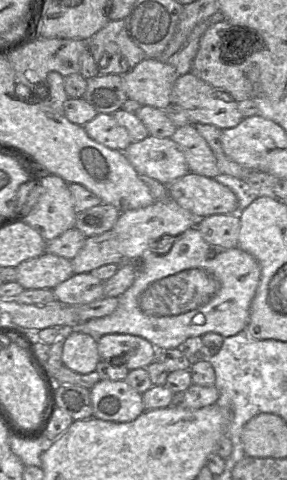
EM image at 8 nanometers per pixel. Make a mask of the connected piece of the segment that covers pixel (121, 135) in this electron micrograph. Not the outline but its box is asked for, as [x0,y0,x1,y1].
[84,114,133,152]

